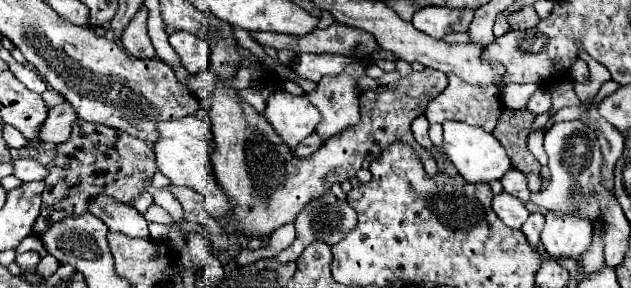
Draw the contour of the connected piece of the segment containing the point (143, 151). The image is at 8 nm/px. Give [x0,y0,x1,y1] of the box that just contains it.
[32,118,158,236]

